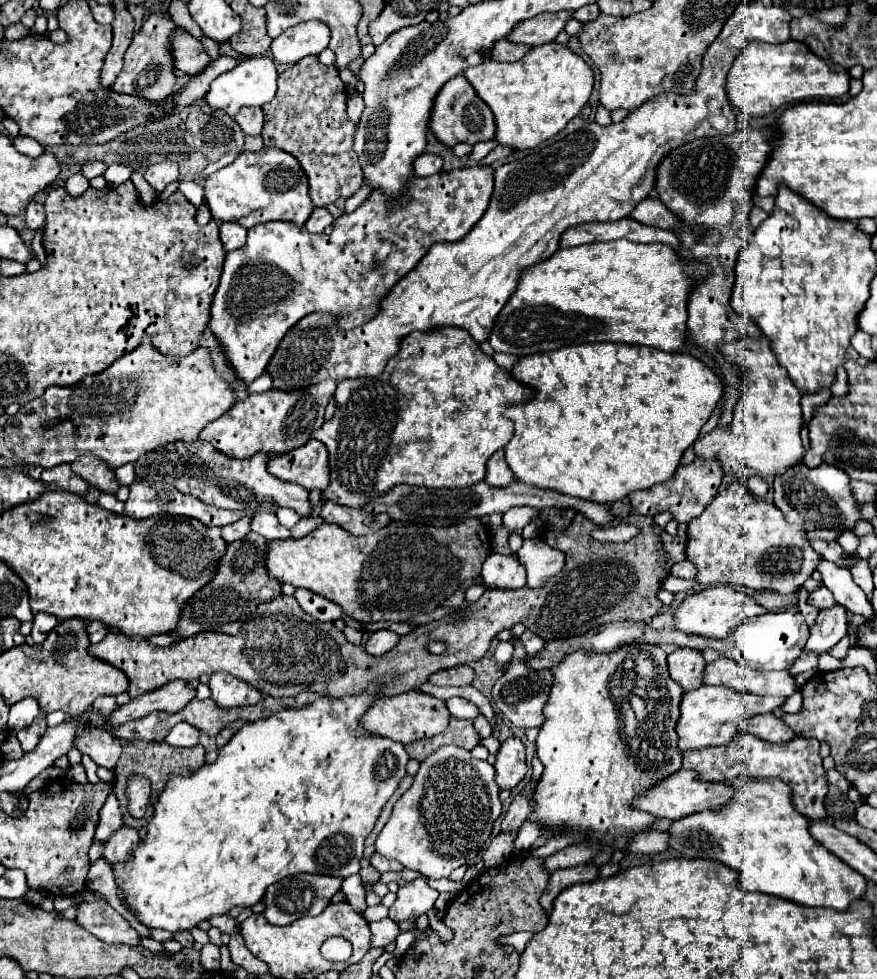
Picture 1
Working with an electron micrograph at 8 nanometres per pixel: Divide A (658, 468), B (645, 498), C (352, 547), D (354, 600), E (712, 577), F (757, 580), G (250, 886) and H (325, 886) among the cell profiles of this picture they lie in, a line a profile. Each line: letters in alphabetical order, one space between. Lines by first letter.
A
B
C D
E F
G
H

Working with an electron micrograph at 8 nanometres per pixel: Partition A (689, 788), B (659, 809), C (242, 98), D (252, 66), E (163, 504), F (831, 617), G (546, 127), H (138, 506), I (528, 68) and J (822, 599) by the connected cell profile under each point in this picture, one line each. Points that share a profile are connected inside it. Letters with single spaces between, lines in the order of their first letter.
A B
C D
E H
F
G I
J

